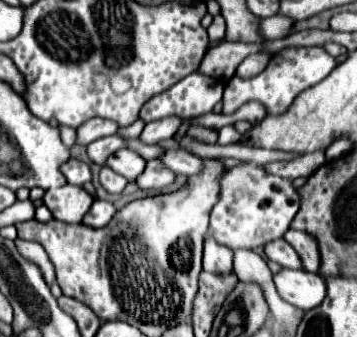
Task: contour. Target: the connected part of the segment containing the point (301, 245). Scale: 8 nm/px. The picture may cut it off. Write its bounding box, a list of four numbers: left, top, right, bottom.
[283,230,321,272]

